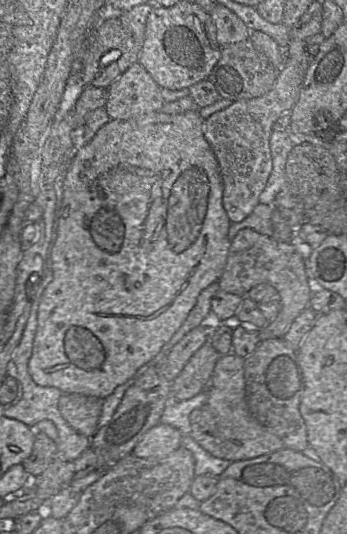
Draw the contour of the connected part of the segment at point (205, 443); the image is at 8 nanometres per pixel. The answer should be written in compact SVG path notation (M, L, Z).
M234 353L219 356L206 390L207 401L198 408L202 410L199 420L191 424L190 436L208 453L228 461L243 461L281 450L282 440L261 425L251 414L246 401L244 359Z

